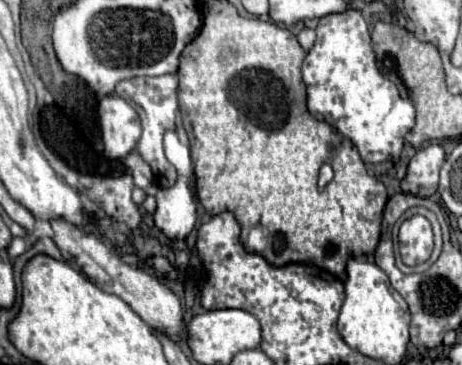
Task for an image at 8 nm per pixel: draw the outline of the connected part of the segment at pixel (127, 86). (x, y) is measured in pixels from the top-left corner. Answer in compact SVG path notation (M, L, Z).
M177 75L127 79L127 81L121 81L117 85L115 93L141 109L139 117L141 117L141 125L143 125L143 135L141 135L141 143L139 143L137 151L143 157L143 161L149 163L155 179L163 187L171 187L177 181L177 171L167 161L167 157L163 153L163 133L167 129L175 129L175 125L177 125L177 111L179 111L179 105L177 105Z

